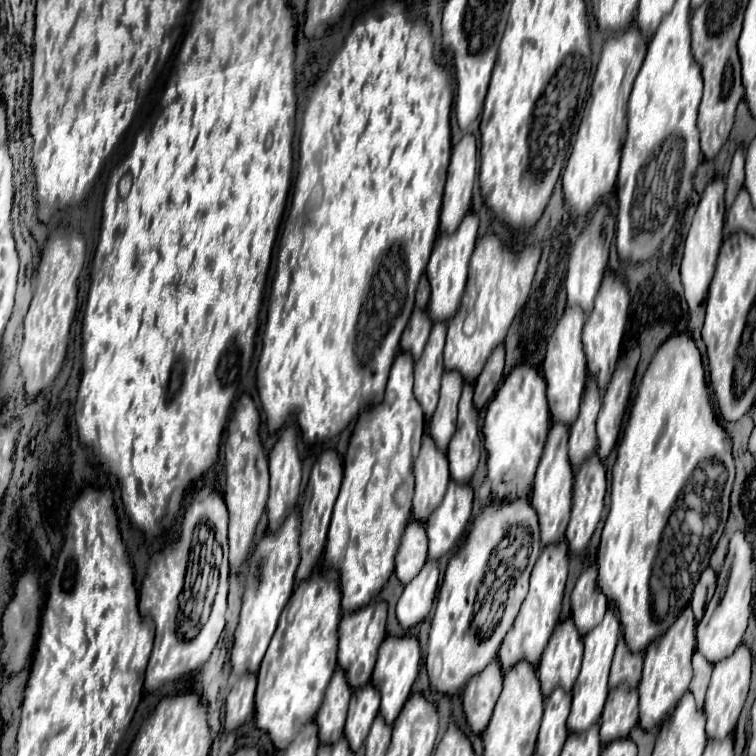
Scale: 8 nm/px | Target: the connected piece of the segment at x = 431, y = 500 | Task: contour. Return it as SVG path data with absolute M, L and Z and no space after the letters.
M429 434L423 436L421 452L415 460L415 500L413 500L413 518L421 524L433 514L441 504L447 484L449 484L449 462L443 452L437 450Z

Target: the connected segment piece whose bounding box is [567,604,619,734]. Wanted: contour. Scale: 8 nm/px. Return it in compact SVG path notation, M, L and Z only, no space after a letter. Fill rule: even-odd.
M609 604L609 610L599 626L595 626L585 638L585 656L583 656L583 666L581 674L573 686L573 704L571 704L571 714L567 718L567 728L569 732L583 734L587 728L595 726L601 718L605 700L607 700L607 676L609 676L609 666L613 660L613 652L619 640L619 616L615 612L615 606Z

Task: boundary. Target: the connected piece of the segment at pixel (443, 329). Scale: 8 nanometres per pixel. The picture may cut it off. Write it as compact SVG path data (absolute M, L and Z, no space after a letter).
M435 322L427 348L423 356L415 362L415 396L423 406L427 422L431 420L439 402L445 336L447 336L447 322Z

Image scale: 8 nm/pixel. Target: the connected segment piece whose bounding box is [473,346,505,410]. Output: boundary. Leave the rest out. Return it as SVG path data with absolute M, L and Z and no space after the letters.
M499 346L499 348L495 348L495 352L487 360L481 376L475 382L473 404L475 404L477 410L481 410L489 402L493 392L497 390L497 386L499 386L499 382L503 378L503 364L505 364L505 348Z

